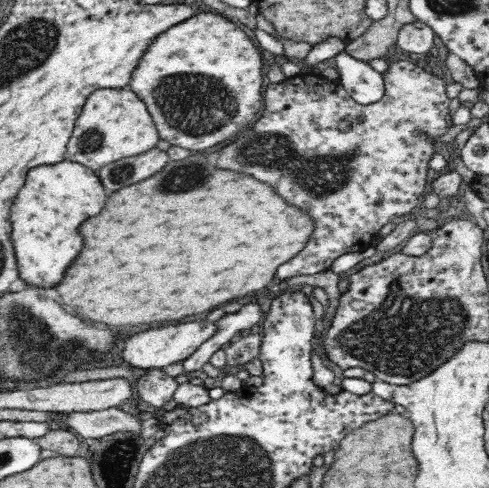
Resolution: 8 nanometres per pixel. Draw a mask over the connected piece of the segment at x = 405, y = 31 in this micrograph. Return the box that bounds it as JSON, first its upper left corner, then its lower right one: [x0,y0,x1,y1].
[397,20,435,58]

